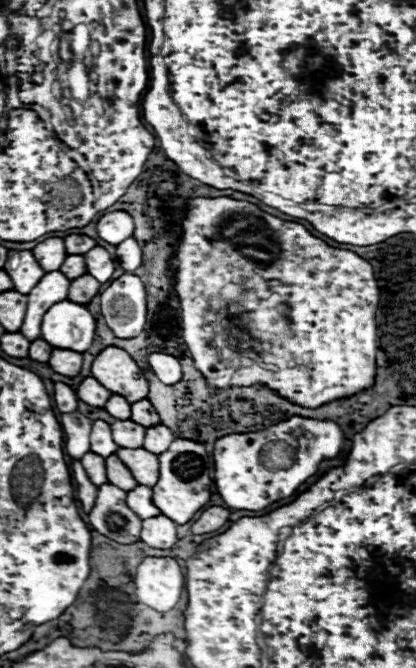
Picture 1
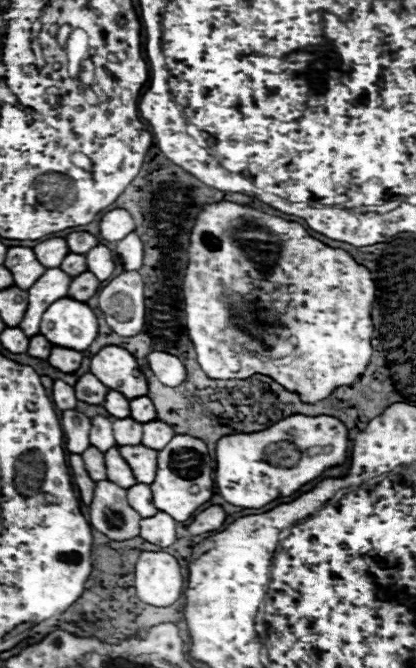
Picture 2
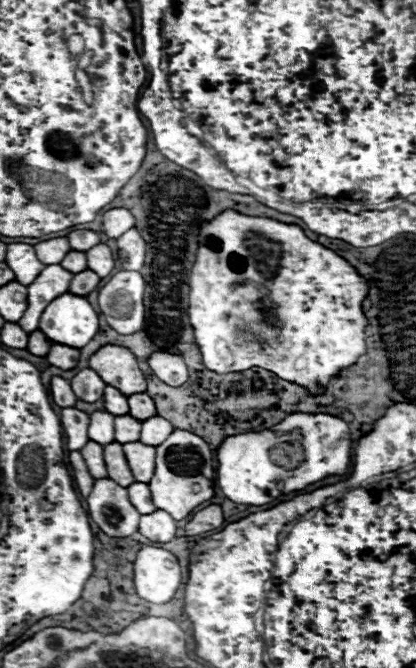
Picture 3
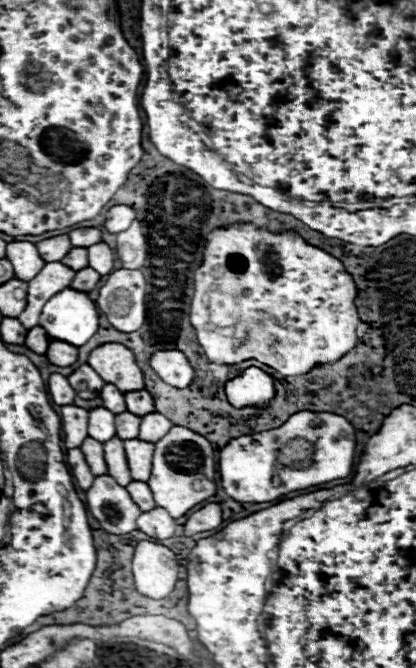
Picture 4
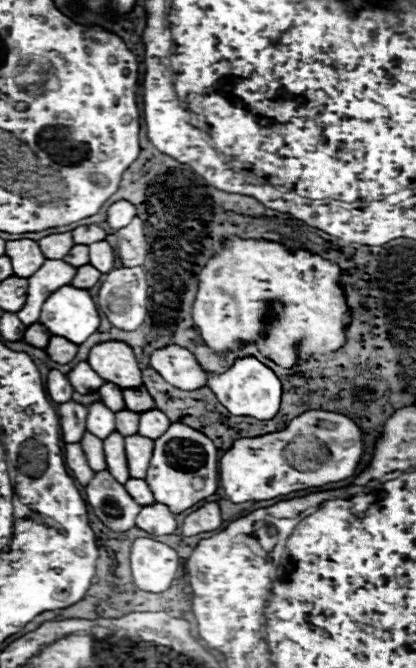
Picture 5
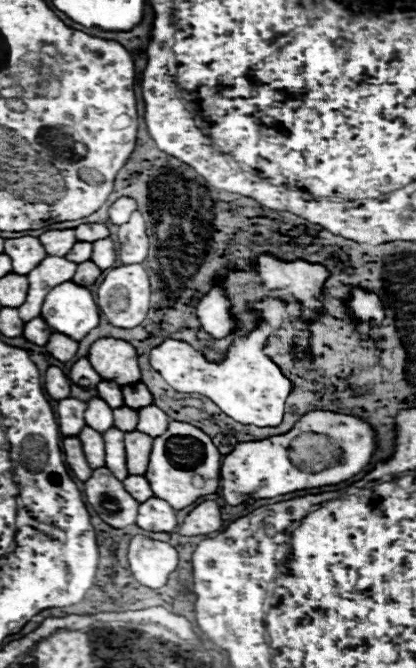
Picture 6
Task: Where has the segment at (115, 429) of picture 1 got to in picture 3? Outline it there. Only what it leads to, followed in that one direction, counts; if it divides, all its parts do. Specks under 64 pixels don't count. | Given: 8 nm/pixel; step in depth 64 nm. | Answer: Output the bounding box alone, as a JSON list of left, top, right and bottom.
[114,414,140,442]

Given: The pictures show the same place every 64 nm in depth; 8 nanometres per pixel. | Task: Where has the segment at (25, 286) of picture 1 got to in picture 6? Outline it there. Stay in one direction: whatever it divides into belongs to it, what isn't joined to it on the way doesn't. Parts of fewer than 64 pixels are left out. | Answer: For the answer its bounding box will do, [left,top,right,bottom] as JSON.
[4,236,46,274]

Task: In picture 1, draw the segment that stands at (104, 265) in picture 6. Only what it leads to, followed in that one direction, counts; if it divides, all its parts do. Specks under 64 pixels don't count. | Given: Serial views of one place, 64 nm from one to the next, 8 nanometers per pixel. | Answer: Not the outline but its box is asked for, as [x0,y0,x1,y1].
[84,246,114,282]

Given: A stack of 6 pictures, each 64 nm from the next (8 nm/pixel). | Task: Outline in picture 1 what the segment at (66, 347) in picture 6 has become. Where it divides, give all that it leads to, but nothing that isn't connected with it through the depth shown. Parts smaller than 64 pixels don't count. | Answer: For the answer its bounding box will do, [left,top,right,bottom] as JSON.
[48,350,82,378]

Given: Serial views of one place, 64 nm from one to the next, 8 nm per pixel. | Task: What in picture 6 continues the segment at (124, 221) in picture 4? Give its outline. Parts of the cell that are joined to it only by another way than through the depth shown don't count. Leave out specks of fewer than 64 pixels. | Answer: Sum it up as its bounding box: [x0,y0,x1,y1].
[110,196,136,224]

